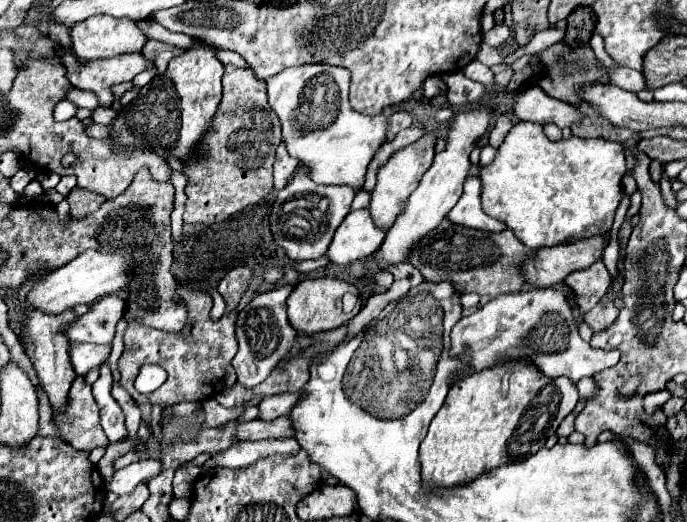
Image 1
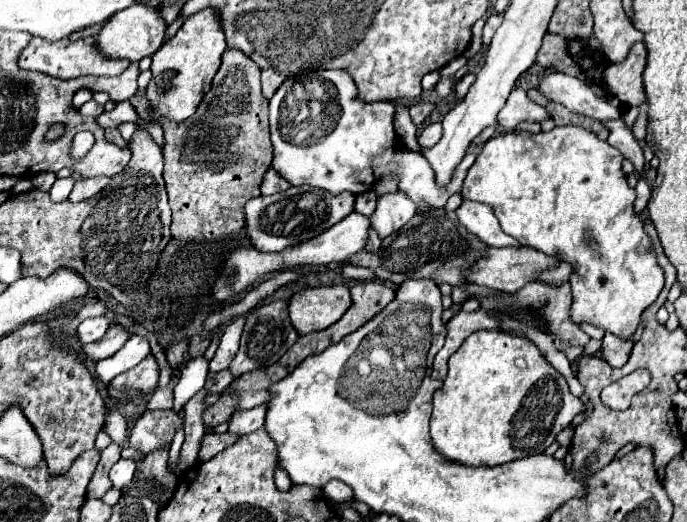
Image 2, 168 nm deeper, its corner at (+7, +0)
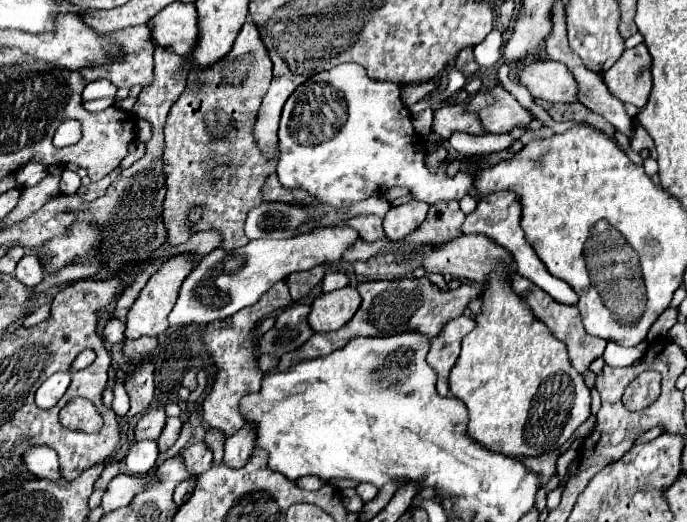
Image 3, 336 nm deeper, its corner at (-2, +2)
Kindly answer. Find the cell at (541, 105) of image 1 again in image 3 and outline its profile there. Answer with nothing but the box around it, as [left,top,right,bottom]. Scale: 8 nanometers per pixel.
[466,86,532,134]

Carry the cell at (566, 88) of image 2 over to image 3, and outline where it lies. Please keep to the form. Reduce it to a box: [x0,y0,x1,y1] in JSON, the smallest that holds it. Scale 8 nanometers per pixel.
[518,60,576,102]

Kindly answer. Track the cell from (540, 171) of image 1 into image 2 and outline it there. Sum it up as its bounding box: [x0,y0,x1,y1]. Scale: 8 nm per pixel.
[461,126,663,338]

